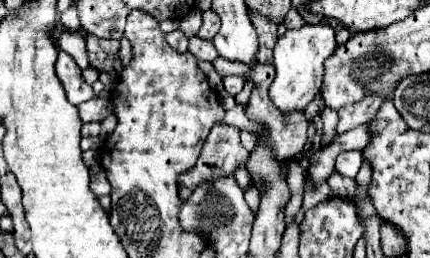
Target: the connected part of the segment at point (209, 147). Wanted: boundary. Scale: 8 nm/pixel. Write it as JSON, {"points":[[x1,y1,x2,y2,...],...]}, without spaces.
{"points":[[216,123,206,137,198,163,180,175,180,199,186,201,200,183,234,175,236,169,244,167,244,159,248,159,248,151,240,143,240,131,226,123]]}

